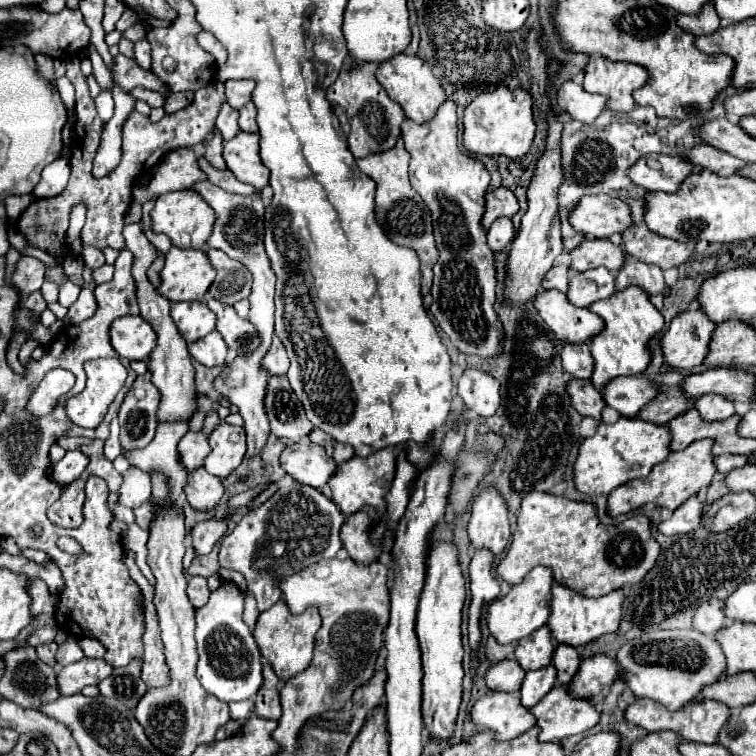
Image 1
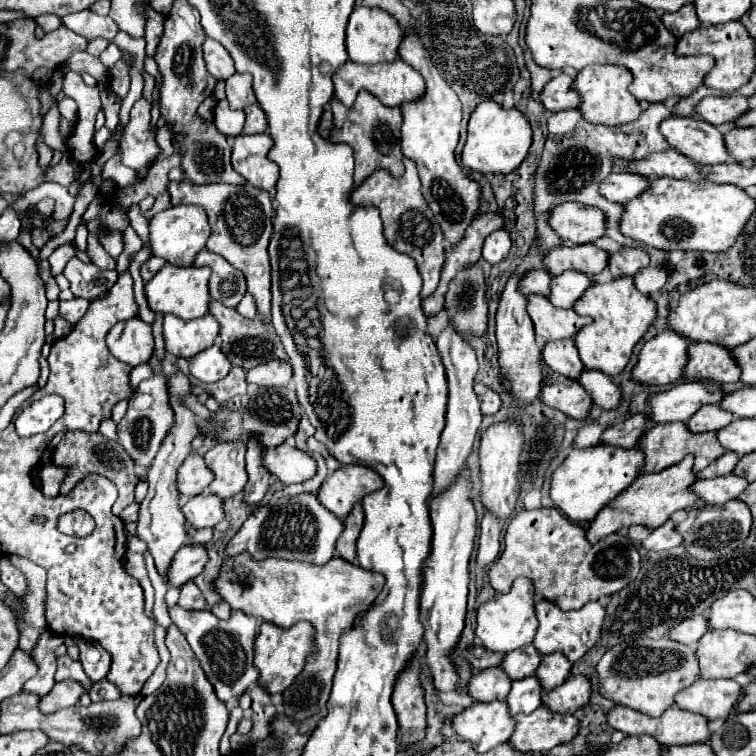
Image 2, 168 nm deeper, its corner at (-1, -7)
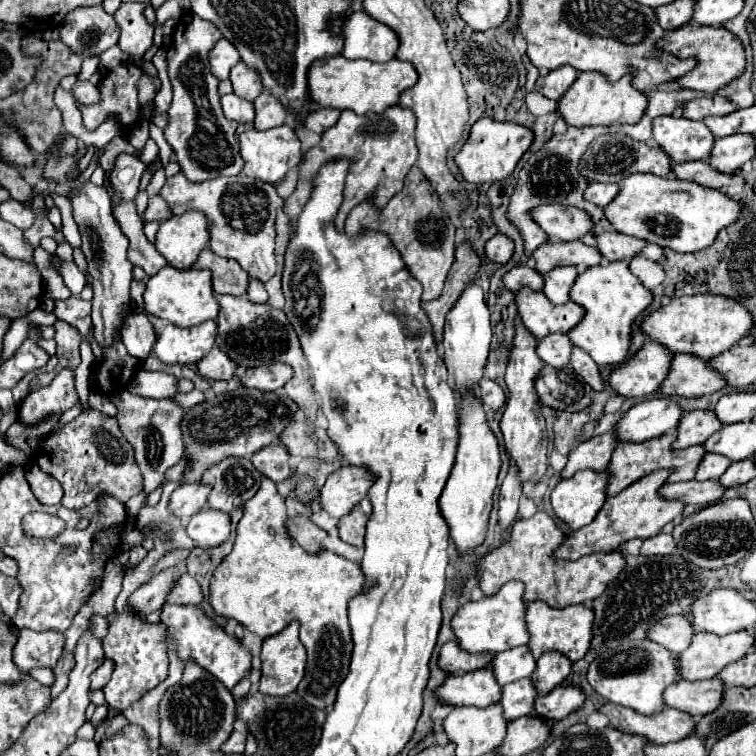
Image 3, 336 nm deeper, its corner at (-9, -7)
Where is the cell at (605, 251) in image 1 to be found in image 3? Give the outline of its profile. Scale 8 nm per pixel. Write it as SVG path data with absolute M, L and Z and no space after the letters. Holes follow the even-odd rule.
M547 242L543 246L539 246L533 254L535 262L537 262L537 270L541 274L551 272L557 266L581 266L581 270L585 268L593 268L601 264L601 252L593 246L587 246L583 242Z

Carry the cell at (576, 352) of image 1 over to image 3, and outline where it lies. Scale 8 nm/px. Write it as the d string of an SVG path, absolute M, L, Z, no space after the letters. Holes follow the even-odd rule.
M567 334L545 336L539 340L539 346L537 346L539 358L543 358L547 364L555 368L567 366L571 360L571 352L573 352L573 342Z

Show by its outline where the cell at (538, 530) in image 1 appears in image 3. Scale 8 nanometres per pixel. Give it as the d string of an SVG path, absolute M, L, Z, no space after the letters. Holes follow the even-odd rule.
M537 512L527 520L517 520L511 526L507 540L479 562L479 568L483 570L481 590L485 592L485 596L493 596L509 580L521 580L525 582L525 602L543 600L551 608L565 608L569 604L599 598L605 588L625 570L627 562L619 550L591 554L587 558L579 558L577 562L557 560L555 550L563 542L563 530L555 524L553 518L549 518L547 512Z

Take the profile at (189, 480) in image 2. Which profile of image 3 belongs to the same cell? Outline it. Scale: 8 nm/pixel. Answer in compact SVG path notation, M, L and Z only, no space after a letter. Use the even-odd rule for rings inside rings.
M201 480L199 482L187 482L187 484L181 484L173 494L171 494L171 500L169 500L169 508L175 516L179 518L189 518L193 516L195 512L199 512L201 508L205 508L207 504L207 498L211 494L211 484L203 484Z

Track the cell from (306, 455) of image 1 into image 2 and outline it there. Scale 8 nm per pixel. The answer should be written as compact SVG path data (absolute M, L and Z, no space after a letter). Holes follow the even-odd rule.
M279 446L263 452L263 466L279 478L281 484L295 484L313 478L315 460L295 446Z

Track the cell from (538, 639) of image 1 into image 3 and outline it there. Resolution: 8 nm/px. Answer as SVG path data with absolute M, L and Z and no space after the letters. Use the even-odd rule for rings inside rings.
M519 646L519 648L511 648L507 652L499 652L495 654L495 660L491 662L491 668L497 676L497 682L501 686L515 682L519 678L531 676L535 670L537 660L533 658L531 650L527 646Z

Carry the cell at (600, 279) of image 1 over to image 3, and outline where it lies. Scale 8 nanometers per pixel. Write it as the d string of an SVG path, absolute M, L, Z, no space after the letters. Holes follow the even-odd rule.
M563 266L563 268L553 268L547 272L545 278L545 288L543 294L553 302L553 304L565 304L569 302L571 288L577 280L577 268L575 266Z

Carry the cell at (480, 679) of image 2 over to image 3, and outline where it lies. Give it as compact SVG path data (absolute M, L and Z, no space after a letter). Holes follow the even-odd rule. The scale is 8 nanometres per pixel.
M491 668L453 674L437 690L437 698L451 706L477 706L485 708L501 700L503 688L497 684Z

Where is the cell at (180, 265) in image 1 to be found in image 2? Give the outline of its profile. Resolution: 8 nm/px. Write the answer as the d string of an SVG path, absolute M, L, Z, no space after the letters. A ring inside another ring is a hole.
M165 264L147 284L145 284L145 294L147 294L147 302L149 308L153 312L159 314L173 314L179 316L183 320L193 320L193 318L201 318L209 314L209 268L195 268L195 266L187 266L187 268L179 268L179 266L171 266Z

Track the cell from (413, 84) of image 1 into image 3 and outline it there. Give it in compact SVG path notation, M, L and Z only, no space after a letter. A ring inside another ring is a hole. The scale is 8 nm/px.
M333 56L327 60L319 60L309 68L309 96L315 104L325 108L353 110L363 116L367 112L383 112L387 106L399 102L401 92L415 86L417 70L409 62L401 62L397 58L377 64L369 60L347 60L345 56Z

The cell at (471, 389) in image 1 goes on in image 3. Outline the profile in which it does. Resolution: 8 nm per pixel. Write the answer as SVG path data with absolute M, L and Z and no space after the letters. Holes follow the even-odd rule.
M483 378L483 380L481 380L479 390L481 390L481 400L483 400L483 404L489 406L491 410L499 410L499 408L505 404L505 400L507 400L505 392L503 392L493 380L489 380L489 378Z

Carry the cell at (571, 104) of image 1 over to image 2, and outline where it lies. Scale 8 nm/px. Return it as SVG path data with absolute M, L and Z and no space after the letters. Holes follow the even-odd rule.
M557 72L541 90L539 98L541 104L551 110L551 112L559 112L559 110L567 110L567 108L577 108L579 104L579 94L571 88L571 78L565 72Z

